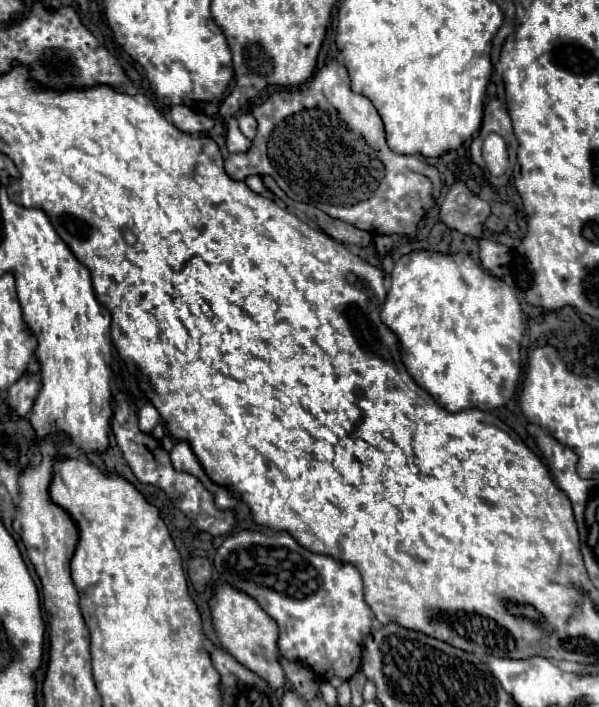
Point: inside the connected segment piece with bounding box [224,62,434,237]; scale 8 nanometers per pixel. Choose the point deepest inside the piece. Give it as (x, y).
(325, 145)

